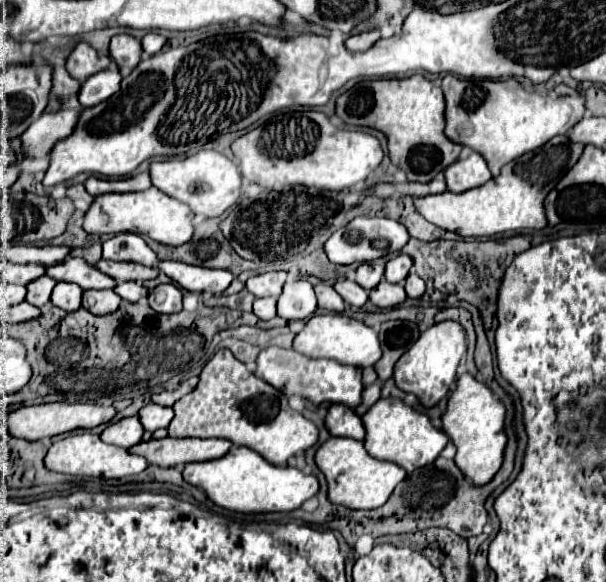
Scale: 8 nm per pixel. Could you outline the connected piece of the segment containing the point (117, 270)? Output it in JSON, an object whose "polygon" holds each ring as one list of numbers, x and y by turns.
{"polygon":[[100,259,94,265,98,271,104,275,116,279,116,281,146,281,146,279,156,279,158,269,146,269,144,265,134,265,134,263,118,263,118,261,106,261]]}

